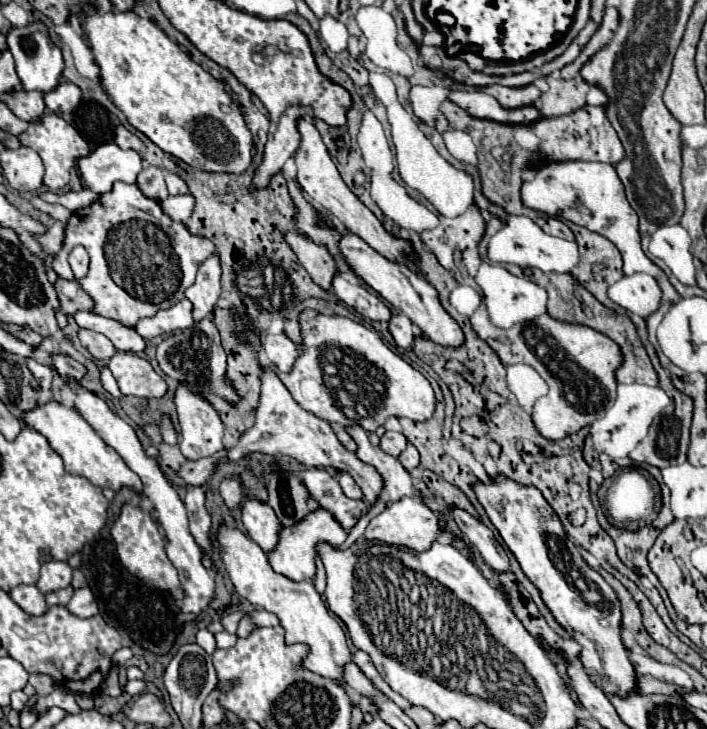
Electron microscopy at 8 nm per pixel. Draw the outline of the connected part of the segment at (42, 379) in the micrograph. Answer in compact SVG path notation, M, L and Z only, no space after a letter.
M28 360L28 368L30 368L30 372L34 374L34 378L38 380L38 384L42 386L42 390L50 390L50 382L52 382L52 370L48 370L48 366L44 366L44 364L40 364L40 362L36 362L36 360Z

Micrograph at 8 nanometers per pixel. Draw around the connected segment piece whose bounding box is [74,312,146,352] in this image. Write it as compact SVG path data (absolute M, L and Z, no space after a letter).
M76 312L74 320L80 328L88 328L88 330L94 330L94 332L108 336L112 340L112 344L116 346L116 350L142 352L146 348L142 336L134 328L128 328L112 318L98 316L94 312Z

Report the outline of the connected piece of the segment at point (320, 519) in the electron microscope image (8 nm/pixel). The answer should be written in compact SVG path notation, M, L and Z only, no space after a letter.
M316 508L308 512L300 522L294 526L284 526L278 534L278 544L272 552L268 552L268 562L274 568L274 572L288 576L290 580L312 580L316 574L314 558L316 558L316 542L326 540L334 546L340 546L346 540L348 532L340 526L340 522L326 510L326 508Z

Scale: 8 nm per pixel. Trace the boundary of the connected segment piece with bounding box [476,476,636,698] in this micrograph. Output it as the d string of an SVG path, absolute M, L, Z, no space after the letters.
M498 476L492 484L476 484L476 496L504 544L516 556L526 578L540 590L550 614L582 646L580 662L590 680L604 694L626 698L634 692L636 672L620 638L620 600L606 580L582 560L578 542L566 534L562 522L556 518L556 512L548 506L540 490Z

